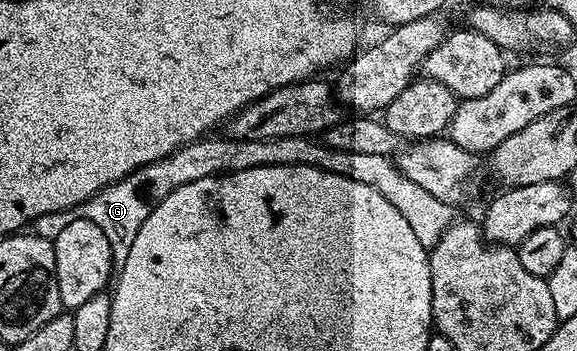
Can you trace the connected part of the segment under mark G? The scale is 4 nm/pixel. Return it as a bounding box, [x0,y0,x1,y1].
[80,136,455,268]

